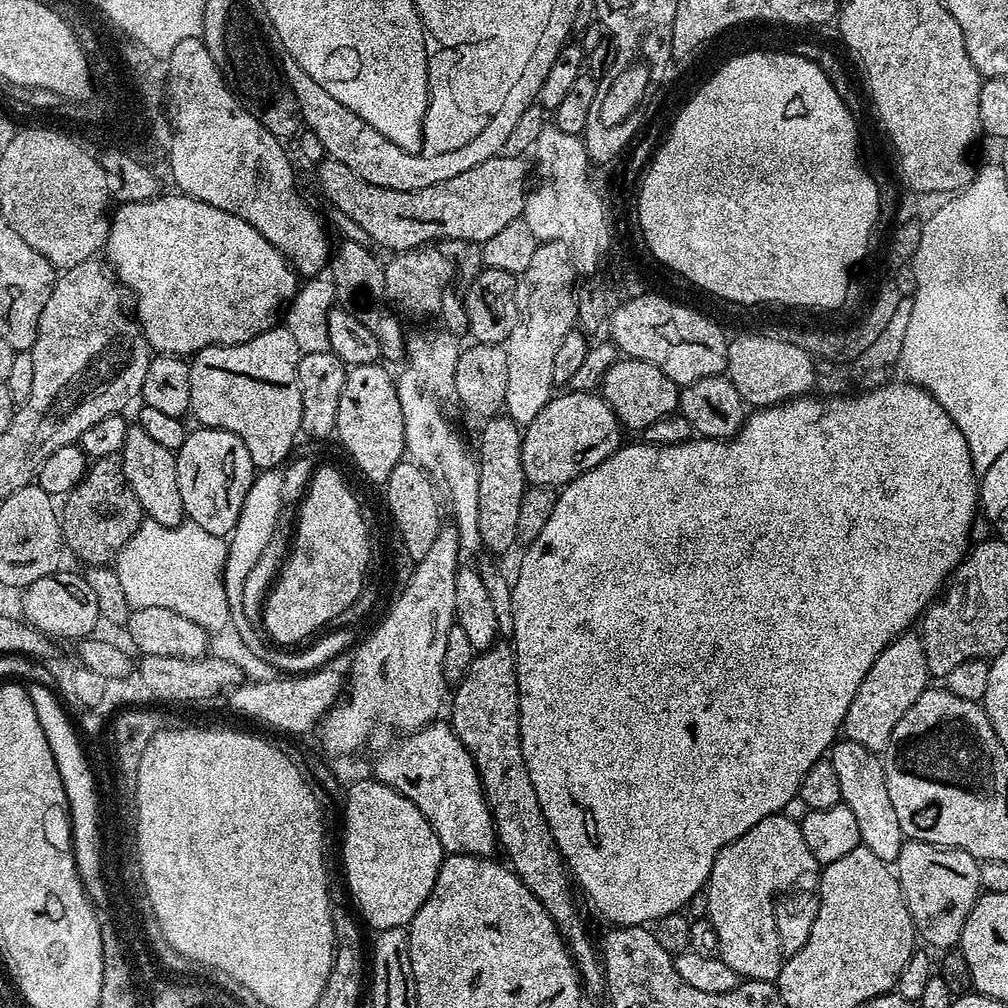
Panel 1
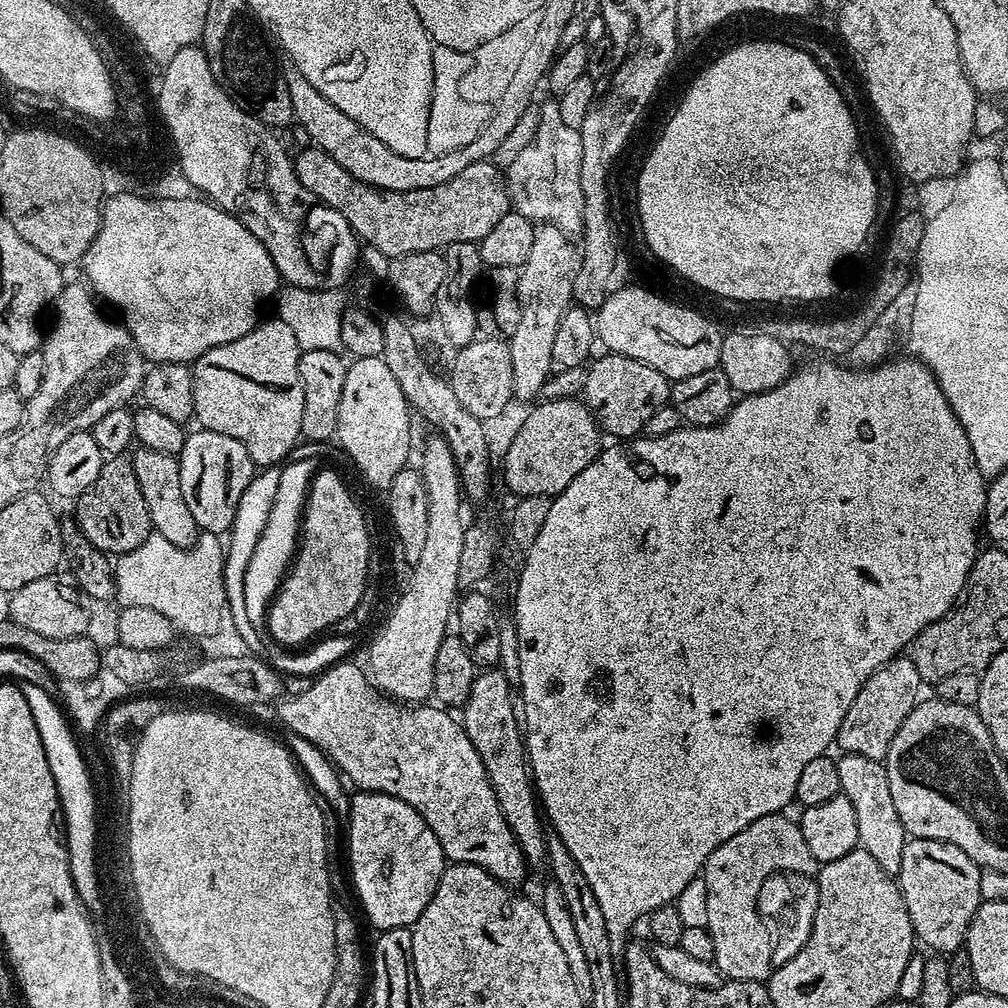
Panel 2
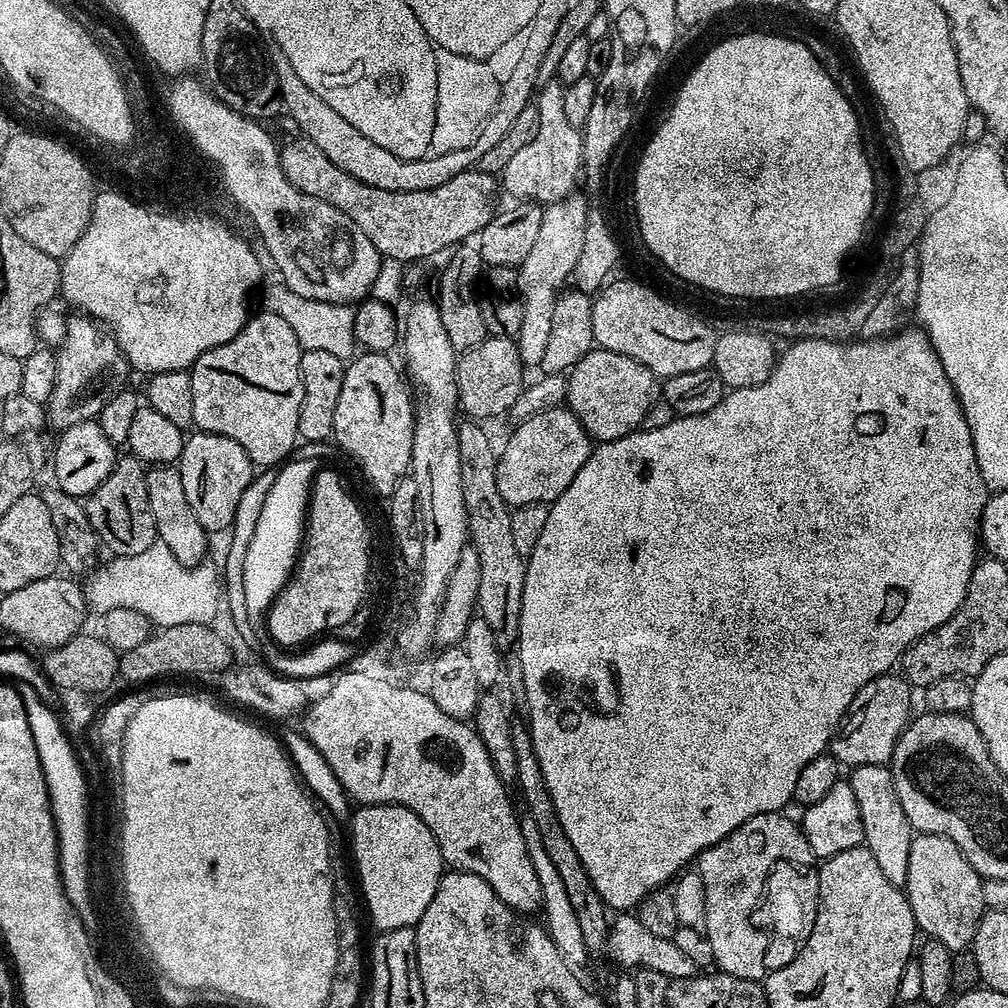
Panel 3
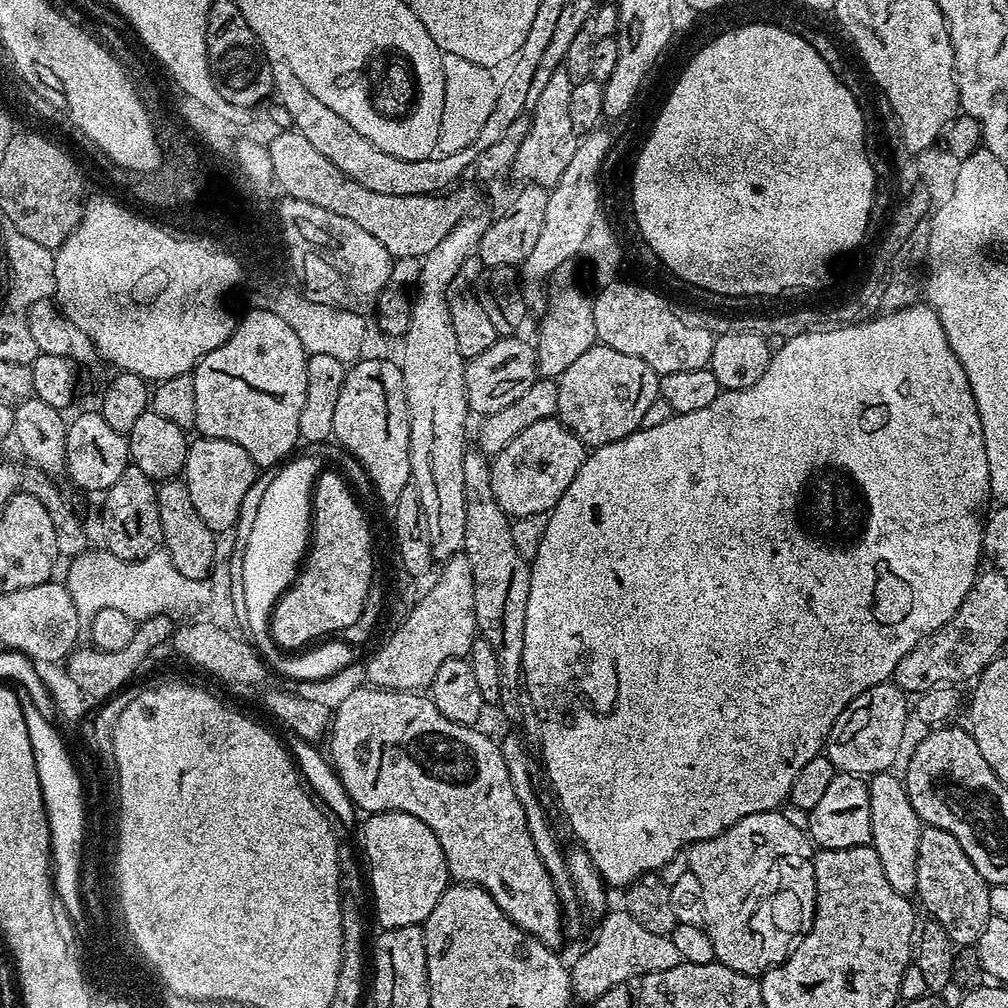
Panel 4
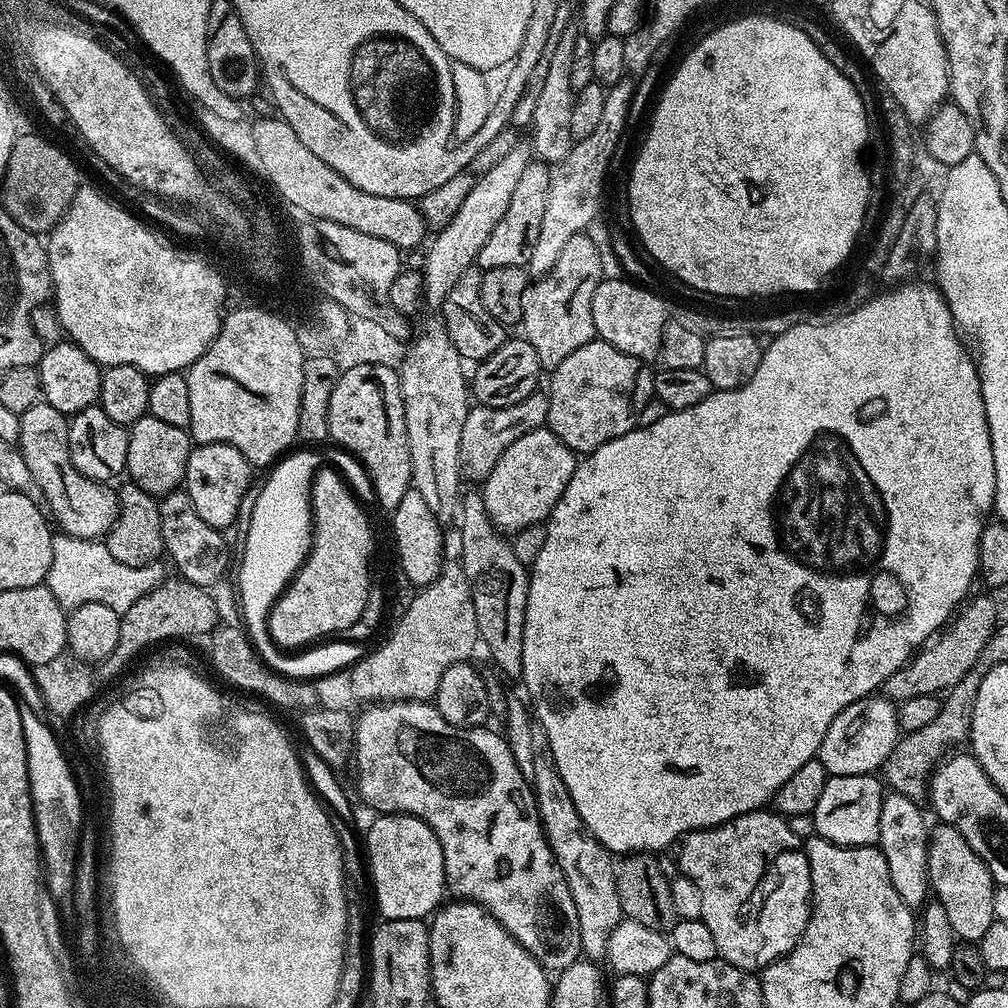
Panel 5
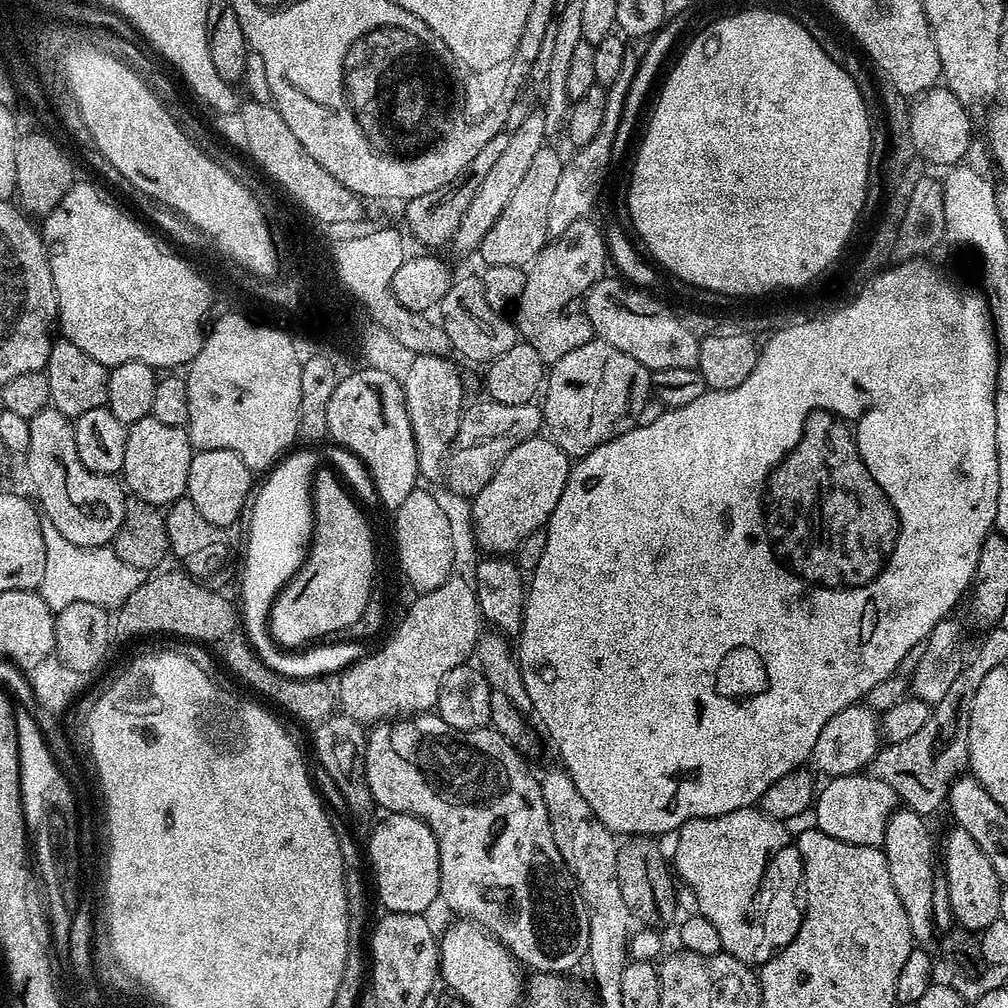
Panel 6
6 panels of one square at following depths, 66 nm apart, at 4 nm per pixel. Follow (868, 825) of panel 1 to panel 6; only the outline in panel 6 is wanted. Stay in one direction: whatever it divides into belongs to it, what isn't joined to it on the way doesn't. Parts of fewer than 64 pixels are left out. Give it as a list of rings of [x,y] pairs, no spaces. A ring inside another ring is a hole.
[[[904,806],[893,812],[884,831],[882,851],[886,862],[890,866],[890,882],[894,882],[894,890],[898,890],[898,898],[902,902],[902,910],[906,910],[906,922],[912,927],[912,938],[917,945],[931,945],[934,935],[933,893],[934,880],[938,876],[938,856],[932,853],[932,832],[928,829],[929,821]]]

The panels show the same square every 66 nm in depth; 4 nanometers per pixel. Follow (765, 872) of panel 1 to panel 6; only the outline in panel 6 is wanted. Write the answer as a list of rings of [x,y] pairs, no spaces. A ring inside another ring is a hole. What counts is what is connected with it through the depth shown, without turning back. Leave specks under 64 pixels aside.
[[[753,806],[721,816],[694,818],[678,829],[674,839],[674,872],[692,891],[696,899],[695,911],[717,928],[723,951],[739,960],[752,962],[762,949],[764,935],[759,923],[748,921],[748,915],[756,895],[761,895],[764,871],[770,858],[790,842],[787,823],[770,818]]]

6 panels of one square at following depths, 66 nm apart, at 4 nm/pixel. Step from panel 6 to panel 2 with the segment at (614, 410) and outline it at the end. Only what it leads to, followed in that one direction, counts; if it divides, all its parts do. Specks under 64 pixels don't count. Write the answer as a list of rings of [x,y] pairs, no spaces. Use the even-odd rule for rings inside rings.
[[[615,354],[597,355],[587,365],[586,384],[582,393],[584,405],[596,417],[596,423],[612,438],[636,438],[643,433],[646,422],[654,410],[670,400],[670,381],[654,366]]]

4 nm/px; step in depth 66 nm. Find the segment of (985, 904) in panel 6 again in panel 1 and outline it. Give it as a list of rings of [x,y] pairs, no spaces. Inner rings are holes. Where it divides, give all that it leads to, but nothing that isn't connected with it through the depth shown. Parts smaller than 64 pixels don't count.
[[[905,839],[894,871],[917,937],[923,943],[925,940],[929,949],[955,949],[960,942],[962,926],[982,894],[977,860],[961,848],[943,848],[930,842]]]

